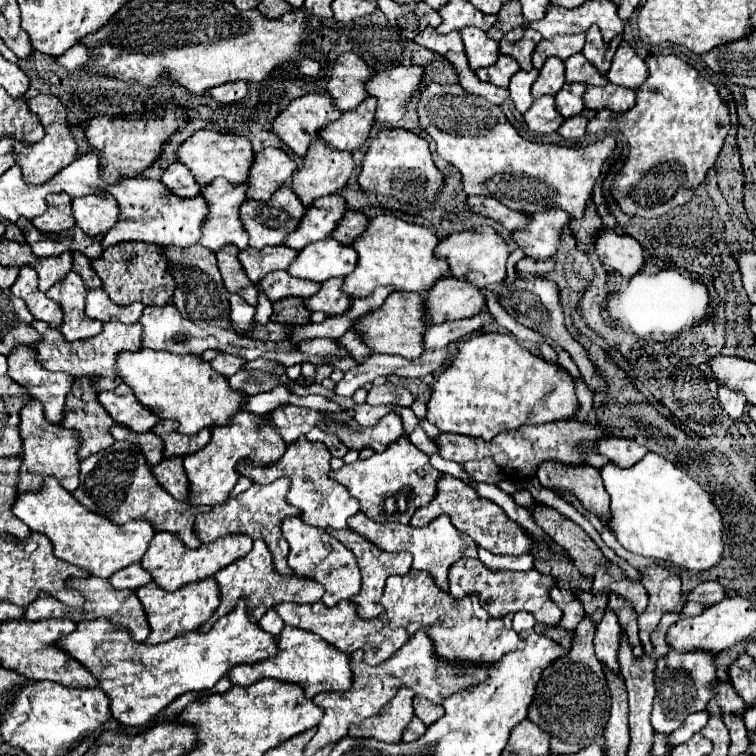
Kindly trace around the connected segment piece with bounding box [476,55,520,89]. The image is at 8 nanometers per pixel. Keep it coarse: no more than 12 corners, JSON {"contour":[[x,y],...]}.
{"contour":[[500,55],[494,65],[476,69],[480,81],[508,89],[520,67]]}

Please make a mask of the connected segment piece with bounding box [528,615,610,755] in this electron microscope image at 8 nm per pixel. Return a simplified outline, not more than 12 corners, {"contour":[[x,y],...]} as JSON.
{"contour":[[594,621],[542,673],[528,719],[552,755],[602,745],[610,717]]}

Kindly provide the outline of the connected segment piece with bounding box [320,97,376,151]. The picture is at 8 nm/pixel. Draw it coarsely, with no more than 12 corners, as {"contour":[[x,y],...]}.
{"contour":[[374,97],[320,129],[334,149],[360,149],[374,123]]}

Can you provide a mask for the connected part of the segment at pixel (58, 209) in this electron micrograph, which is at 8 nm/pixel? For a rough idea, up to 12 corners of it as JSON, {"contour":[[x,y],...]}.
{"contour":[[48,195],[48,209],[32,219],[44,233],[74,227],[70,197]]}

